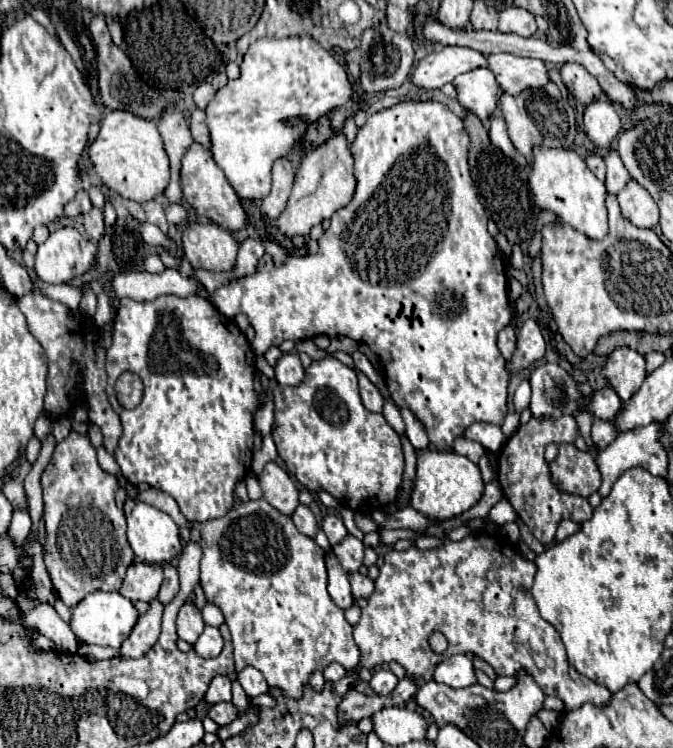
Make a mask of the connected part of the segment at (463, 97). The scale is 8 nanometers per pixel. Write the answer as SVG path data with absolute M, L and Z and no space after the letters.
M474 69L472 73L464 73L454 79L454 87L458 91L460 105L486 121L498 103L500 85L494 79L490 69Z

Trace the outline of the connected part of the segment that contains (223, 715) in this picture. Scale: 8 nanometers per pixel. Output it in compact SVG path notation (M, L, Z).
M230 701L230 703L220 703L220 705L214 705L212 709L210 709L210 713L208 713L218 725L228 725L228 723L232 723L234 719L236 719L236 715L238 715L238 711L236 711L236 707L234 707L234 703Z

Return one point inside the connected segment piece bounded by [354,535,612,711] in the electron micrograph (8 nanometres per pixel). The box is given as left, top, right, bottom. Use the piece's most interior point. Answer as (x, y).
(476, 591)

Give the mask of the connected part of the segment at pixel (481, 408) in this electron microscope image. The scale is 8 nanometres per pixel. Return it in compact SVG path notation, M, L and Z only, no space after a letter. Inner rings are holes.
M404 101L398 103L390 109L382 109L374 115L368 117L366 125L358 129L358 137L354 143L350 143L352 155L354 155L354 165L356 165L356 193L352 197L352 201L338 209L332 215L332 223L330 229L320 237L320 249L316 255L306 255L306 257L296 257L296 255L288 255L286 263L276 267L272 263L272 259L268 255L264 255L264 261L260 265L260 269L254 275L236 279L220 289L216 289L214 293L208 293L202 283L192 275L192 277L182 277L178 271L174 269L166 269L160 275L152 275L148 271L132 271L132 273L118 273L114 277L110 277L104 283L104 293L112 299L124 299L130 297L134 301L152 301L160 295L178 295L178 297L190 297L190 295L200 295L212 301L212 305L224 315L224 317L234 317L238 313L244 313L254 331L256 337L252 339L252 349L258 357L262 357L268 347L272 345L280 345L282 341L290 339L290 341L302 341L302 339L312 339L316 335L328 335L328 337L336 337L336 335L344 335L350 337L354 341L366 343L382 361L384 365L384 379L386 379L386 387L390 397L394 399L394 403L398 407L408 407L426 427L428 439L436 449L452 449L452 443L456 437L462 435L462 431L472 425L472 423L494 423L494 425L502 425L504 417L506 417L506 389L508 389L508 369L506 369L506 361L504 357L500 357L500 351L496 349L496 337L498 331L504 329L506 325L510 325L510 305L508 305L508 291L506 291L506 273L504 273L504 261L502 255L496 247L494 237L488 233L486 223L488 223L488 215L482 207L482 203L478 201L478 193L470 175L470 167L468 167L468 133L464 129L464 123L460 117L456 117L446 105L434 105L438 101Z

